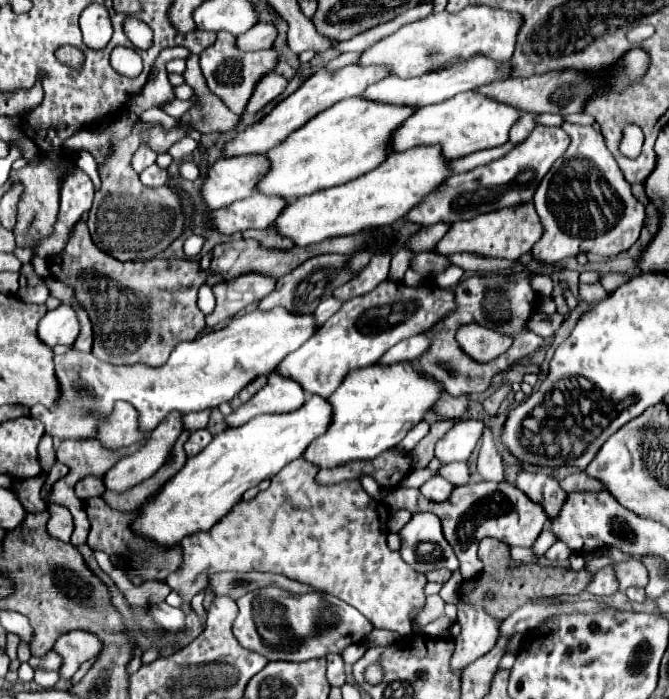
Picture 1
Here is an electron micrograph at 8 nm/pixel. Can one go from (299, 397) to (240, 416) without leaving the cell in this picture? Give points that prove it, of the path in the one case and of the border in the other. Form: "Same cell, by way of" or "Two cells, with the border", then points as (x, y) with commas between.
Same cell, by way of (270, 404)

